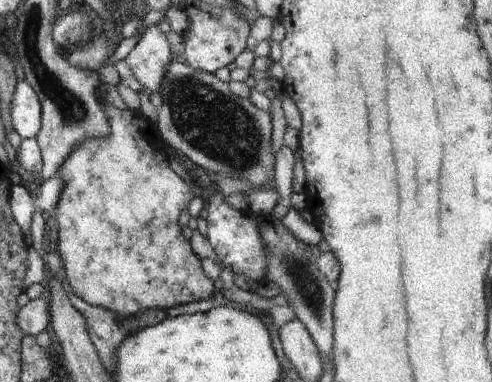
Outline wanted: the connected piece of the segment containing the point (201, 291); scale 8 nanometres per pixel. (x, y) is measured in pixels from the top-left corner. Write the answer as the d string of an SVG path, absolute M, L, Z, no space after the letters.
M102 101L102 108L106 112L106 120L112 128L110 136L106 138L88 138L84 140L80 146L72 148L72 154L68 156L68 160L64 160L62 168L58 170L58 177L64 180L64 188L60 192L60 198L58 198L58 206L56 206L56 226L58 226L59 238L58 251L62 258L61 264L64 264L64 274L66 274L66 284L74 295L78 298L82 298L87 304L91 306L98 306L104 308L104 310L110 310L118 316L118 320L123 318L136 318L140 312L146 312L146 310L158 310L166 315L166 312L171 308L178 306L211 300L213 296L216 296L217 291L214 287L214 281L206 276L202 260L190 248L190 242L182 238L182 232L180 232L180 226L178 226L178 218L182 210L189 207L190 202L193 200L193 194L186 182L172 171L169 166L168 153L164 150L162 144L158 144L156 148L149 146L147 142L143 140L142 132L156 132L152 128L157 128L154 124L150 124L150 121L139 111L132 110L120 110L108 102Z

